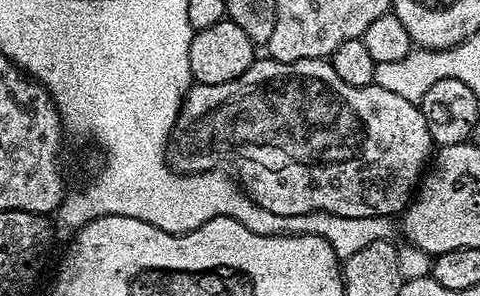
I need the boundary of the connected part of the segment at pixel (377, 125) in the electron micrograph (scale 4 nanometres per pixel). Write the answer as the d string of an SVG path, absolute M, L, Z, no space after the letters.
M258 58L252 66L248 66L248 70L244 70L244 74L240 74L240 78L232 82L195 83L186 93L186 99L182 101L182 113L179 114L176 125L176 140L182 144L194 144L194 172L225 170L251 200L256 201L264 210L281 216L313 217L315 214L336 214L340 218L397 217L405 213L432 156L428 122L424 122L424 114L418 104L408 102L408 98L400 98L400 94L392 94L392 90L384 90L376 83L363 88L348 86L348 82L344 82L344 78L336 74L333 63L325 59L285 64L269 58Z

